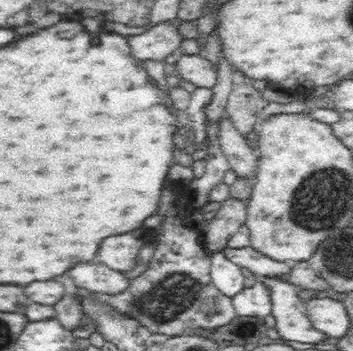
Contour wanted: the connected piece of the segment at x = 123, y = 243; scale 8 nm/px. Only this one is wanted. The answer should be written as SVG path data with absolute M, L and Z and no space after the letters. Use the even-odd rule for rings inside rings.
M134 230L130 234L120 234L120 236L112 236L112 238L108 238L108 246L106 244L100 246L96 258L111 269L120 272L132 270L136 266L136 256L143 245L140 233L136 234Z

